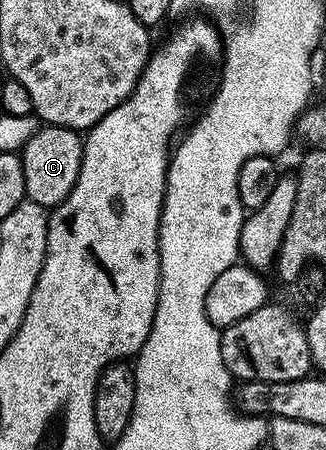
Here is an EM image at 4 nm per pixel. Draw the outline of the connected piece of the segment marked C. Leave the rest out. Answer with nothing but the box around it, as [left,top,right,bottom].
[20,124,83,211]

